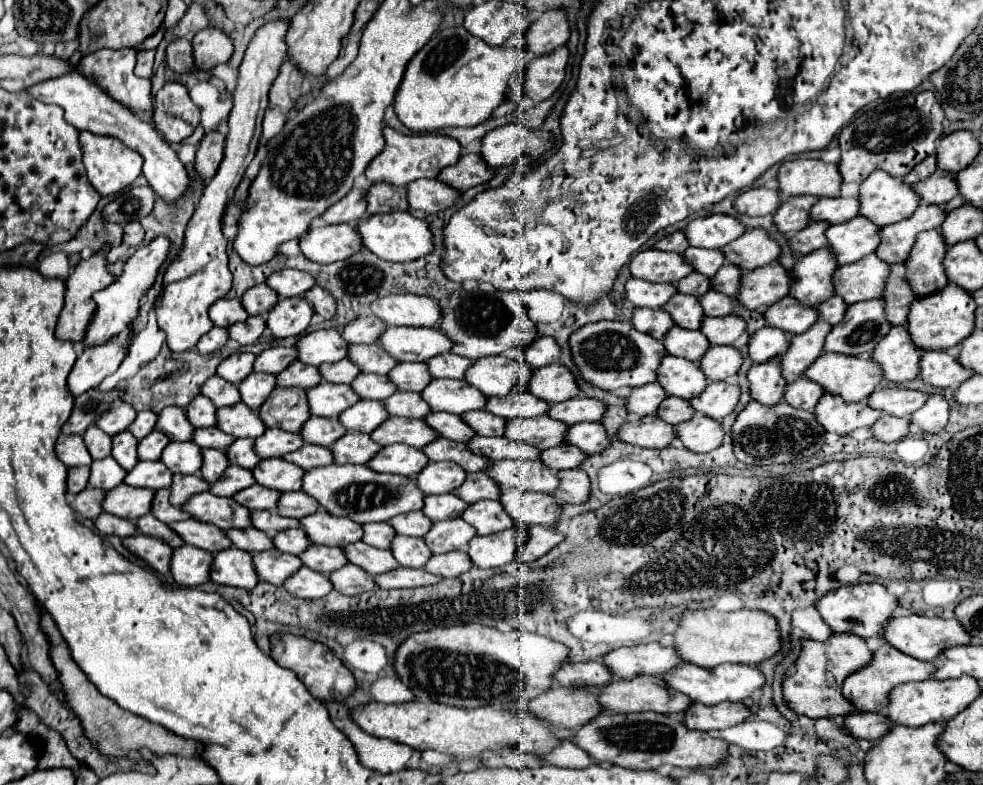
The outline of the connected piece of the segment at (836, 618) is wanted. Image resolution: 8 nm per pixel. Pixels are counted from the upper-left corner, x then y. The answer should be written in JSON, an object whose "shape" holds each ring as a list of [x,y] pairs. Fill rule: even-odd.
{"shape":[[[859,583],[859,585],[843,585],[835,591],[829,591],[821,599],[817,599],[815,609],[823,617],[823,621],[835,633],[853,633],[863,639],[869,637],[883,637],[883,629],[891,619],[893,609],[897,607],[895,597],[887,593],[883,585],[877,583]]]}

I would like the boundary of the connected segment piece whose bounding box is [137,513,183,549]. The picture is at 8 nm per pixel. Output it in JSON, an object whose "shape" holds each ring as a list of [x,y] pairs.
{"shape":[[[151,513],[145,515],[145,517],[141,517],[141,519],[137,521],[137,529],[139,529],[141,533],[145,533],[145,535],[159,537],[159,539],[167,541],[173,549],[177,549],[177,547],[183,545],[183,539],[181,539],[181,537],[179,537],[179,535],[177,535],[169,525],[157,521],[157,517],[153,517]]]}

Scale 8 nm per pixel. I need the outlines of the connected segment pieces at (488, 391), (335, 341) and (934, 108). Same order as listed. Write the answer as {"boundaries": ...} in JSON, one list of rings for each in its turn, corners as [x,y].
{"boundaries":[[[[495,355],[477,359],[465,373],[465,381],[489,397],[505,397],[507,393],[521,391],[523,383],[531,379],[531,373],[533,369],[527,363]]],[[[323,329],[307,333],[297,343],[299,361],[319,367],[321,363],[335,363],[347,357],[349,343],[343,341],[341,333],[335,329]]],[[[933,91],[887,99],[853,119],[839,135],[841,161],[839,171],[843,181],[861,183],[873,169],[883,169],[893,177],[905,177],[917,163],[935,153],[935,145],[943,135],[945,111]]]]}

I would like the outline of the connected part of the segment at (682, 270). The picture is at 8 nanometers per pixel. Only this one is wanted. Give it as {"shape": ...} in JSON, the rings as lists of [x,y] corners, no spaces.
{"shape":[[[639,251],[631,263],[629,263],[631,275],[651,281],[651,283],[675,283],[687,275],[691,275],[695,269],[683,261],[683,255],[671,253],[671,251]]]}

